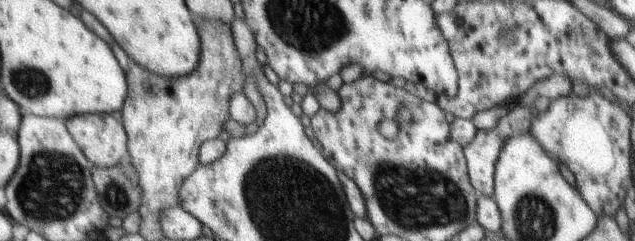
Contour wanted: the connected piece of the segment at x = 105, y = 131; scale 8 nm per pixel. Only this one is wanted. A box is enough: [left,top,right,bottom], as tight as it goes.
[67,114,131,167]

